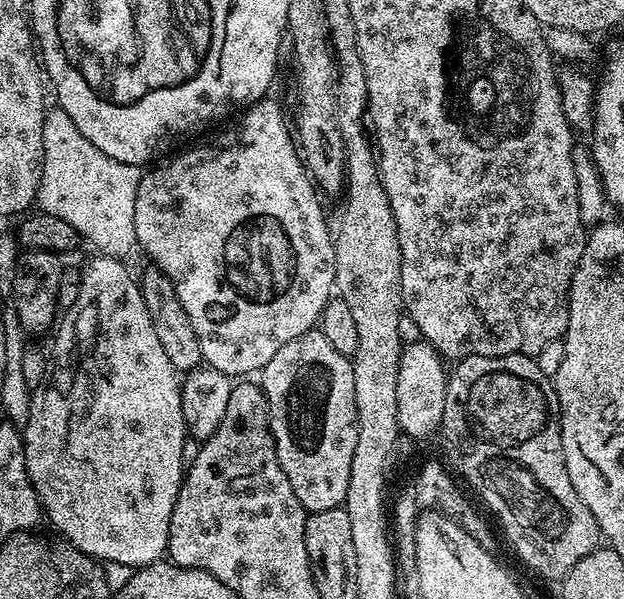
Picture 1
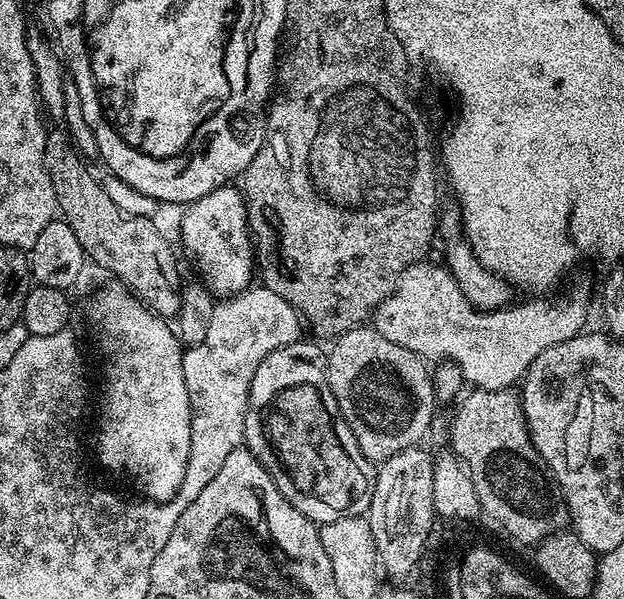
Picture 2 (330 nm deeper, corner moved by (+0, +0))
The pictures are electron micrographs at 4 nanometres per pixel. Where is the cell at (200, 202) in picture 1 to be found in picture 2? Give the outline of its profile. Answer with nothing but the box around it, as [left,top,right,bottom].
[180,187,254,298]

